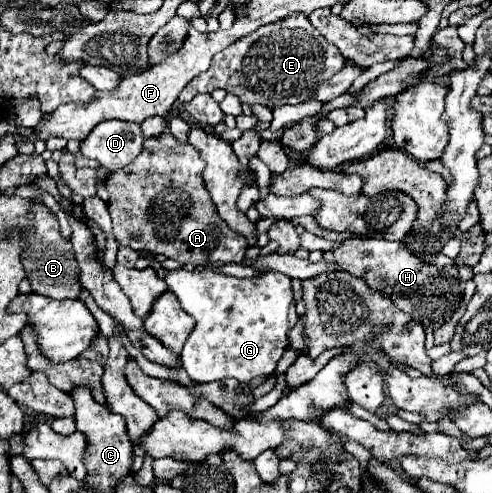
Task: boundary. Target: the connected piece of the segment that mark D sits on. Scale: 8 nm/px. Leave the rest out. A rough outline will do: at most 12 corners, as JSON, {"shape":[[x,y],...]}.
{"shape":[[101,121],[81,153],[113,173],[141,153],[139,123]]}

